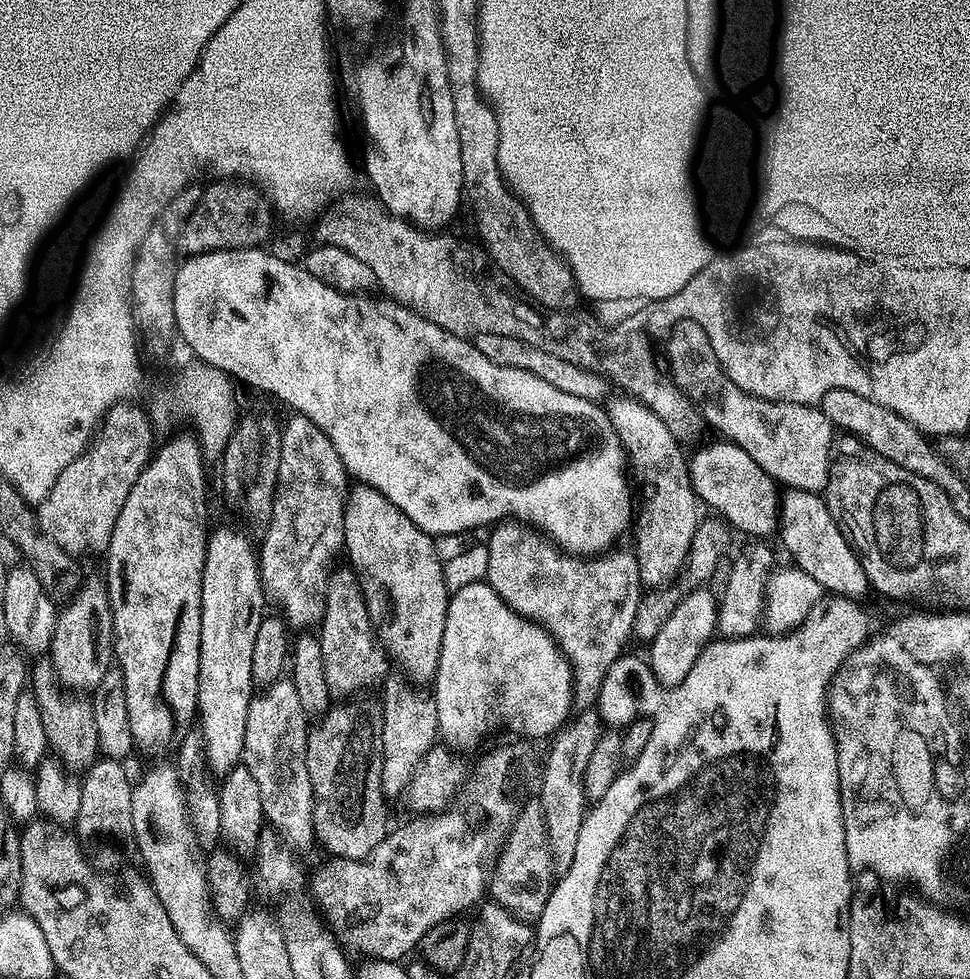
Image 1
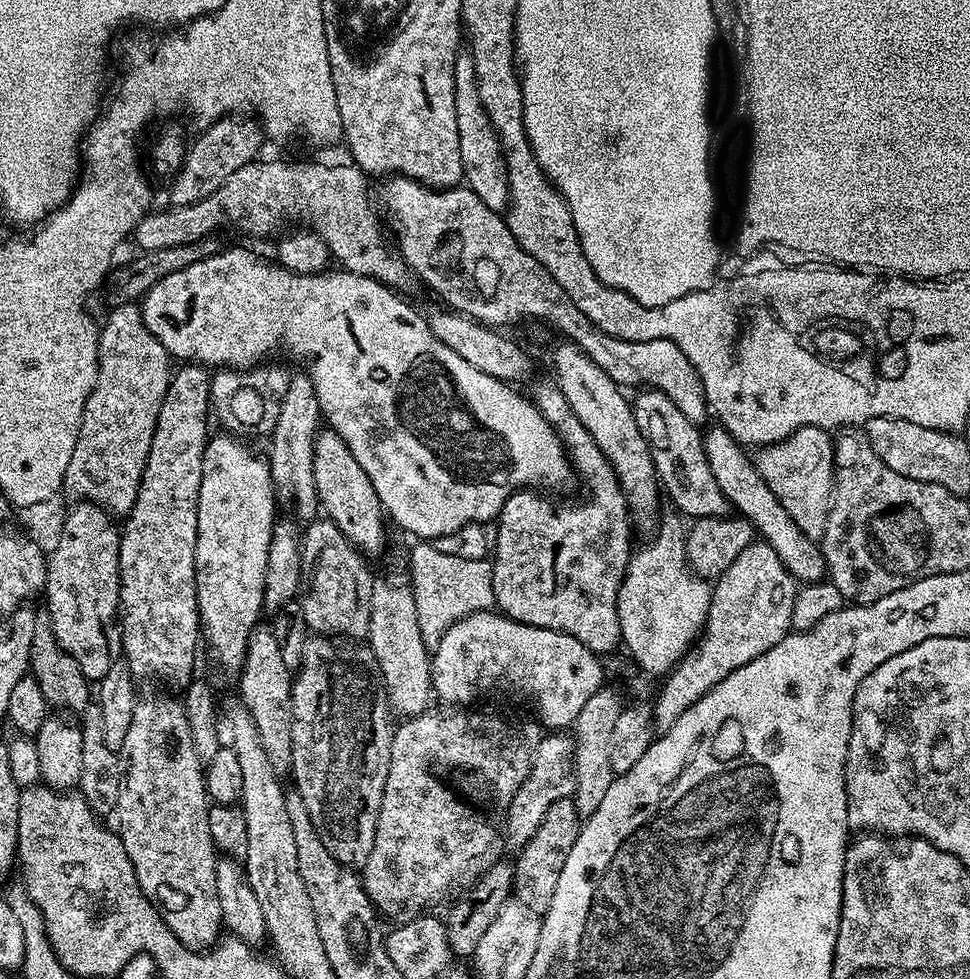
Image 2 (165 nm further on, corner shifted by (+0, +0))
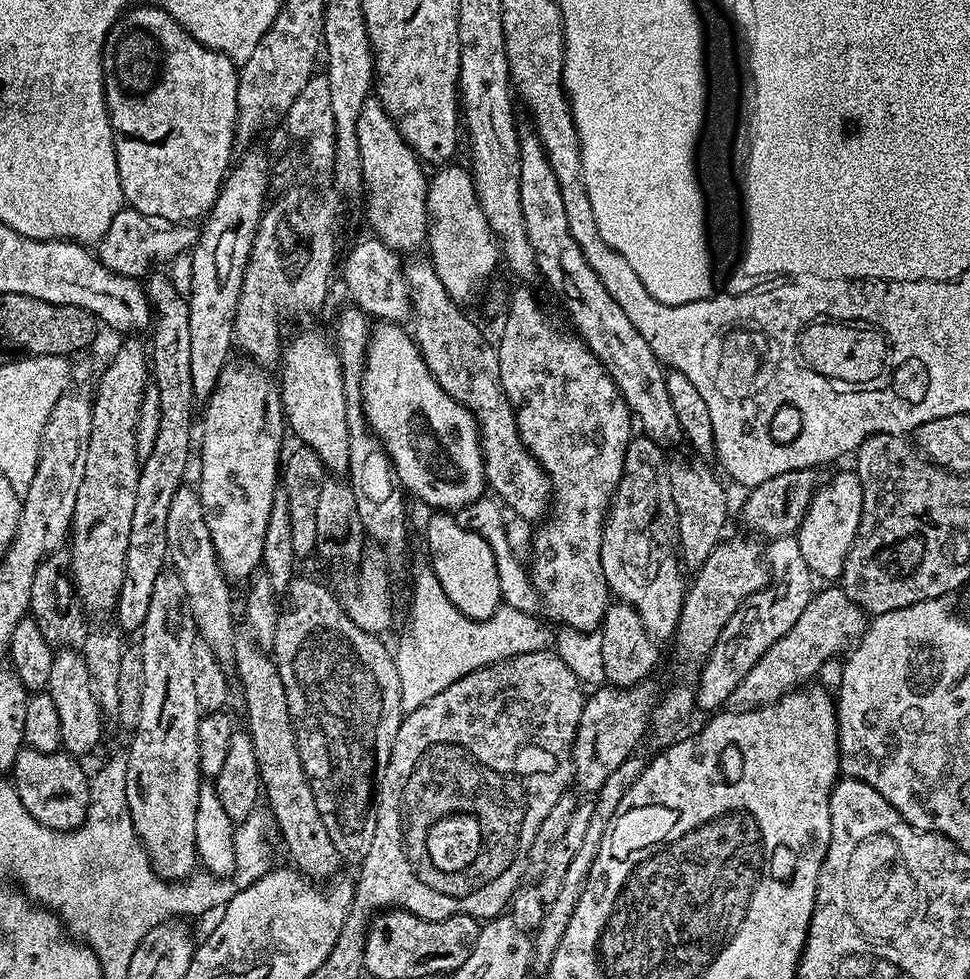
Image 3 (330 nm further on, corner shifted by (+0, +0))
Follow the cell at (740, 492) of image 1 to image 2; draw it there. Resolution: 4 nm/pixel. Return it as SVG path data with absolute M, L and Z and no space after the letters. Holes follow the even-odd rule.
M657 390L644 391L646 392L634 400L632 409L638 426L647 436L648 443L652 445L653 459L663 489L667 493L672 492L673 502L681 508L679 511L685 517L725 515L729 511L730 503L726 494L719 488L707 460L701 429L692 423L667 394Z

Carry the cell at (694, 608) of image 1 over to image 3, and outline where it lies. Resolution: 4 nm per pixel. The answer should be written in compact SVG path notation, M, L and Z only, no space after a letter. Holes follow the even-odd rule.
M633 435L624 455L624 477L612 495L608 506L608 515L604 518L602 534L602 574L606 574L609 593L619 603L628 604L642 620L646 634L657 642L671 641L676 634L678 618L684 605L686 578L680 573L682 557L680 554L680 535L676 525L676 507L670 490L670 478L663 467L656 465L656 460L664 456L665 449L654 443L649 436Z

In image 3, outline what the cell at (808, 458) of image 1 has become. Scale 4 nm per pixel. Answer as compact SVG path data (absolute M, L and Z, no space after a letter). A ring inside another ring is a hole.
M855 471L840 472L829 484L821 483L812 496L808 512L799 528L794 533L798 542L798 550L802 550L802 558L806 558L806 566L813 577L824 579L824 582L839 581L842 566L846 562L846 554L858 534L858 526L862 522L862 482L858 482Z

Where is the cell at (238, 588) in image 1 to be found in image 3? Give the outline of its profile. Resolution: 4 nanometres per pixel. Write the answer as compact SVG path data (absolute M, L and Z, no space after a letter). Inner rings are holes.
M229 362L218 378L216 388L208 397L204 408L204 433L199 433L200 484L198 491L202 502L202 514L206 518L206 530L210 530L210 542L214 542L214 554L220 570L229 582L247 581L257 575L263 562L263 543L269 525L278 481L282 476L282 451L280 443L286 436L284 410L280 407L280 389L277 381L267 376L263 367L252 362Z

